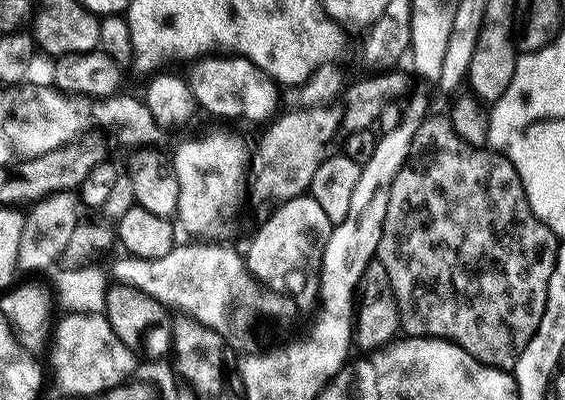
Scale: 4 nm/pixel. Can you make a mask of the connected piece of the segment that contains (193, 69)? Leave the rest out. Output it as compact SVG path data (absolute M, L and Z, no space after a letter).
M203 55L195 58L188 67L188 87L201 110L204 108L216 117L246 117L250 121L264 122L277 112L276 103L281 92L277 82L250 59L235 55Z

